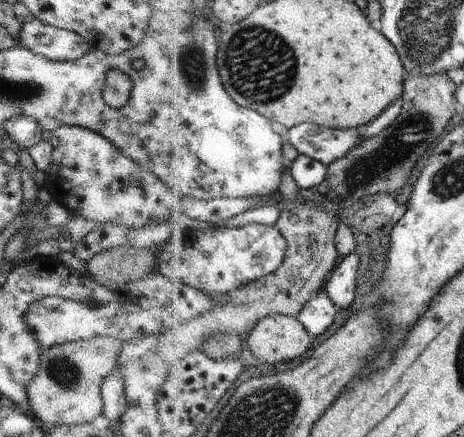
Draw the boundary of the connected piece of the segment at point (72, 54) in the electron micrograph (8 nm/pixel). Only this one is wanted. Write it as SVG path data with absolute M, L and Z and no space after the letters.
M35 19L22 24L20 38L16 41L34 54L53 61L77 61L90 47L75 32L59 29Z

